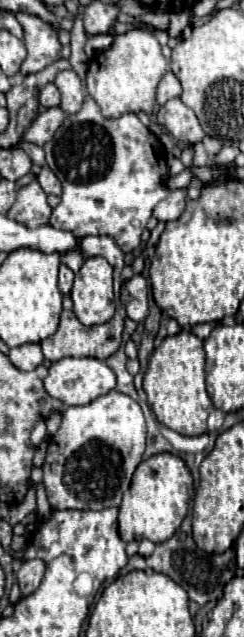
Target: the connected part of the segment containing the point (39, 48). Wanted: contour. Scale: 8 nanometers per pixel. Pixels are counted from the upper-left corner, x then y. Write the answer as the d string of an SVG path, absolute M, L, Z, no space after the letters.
M17 16L25 30L25 46L27 46L27 58L21 66L23 74L39 72L47 64L51 64L57 58L57 50L62 45L59 44L58 32L51 30L49 24L39 20L37 16Z

